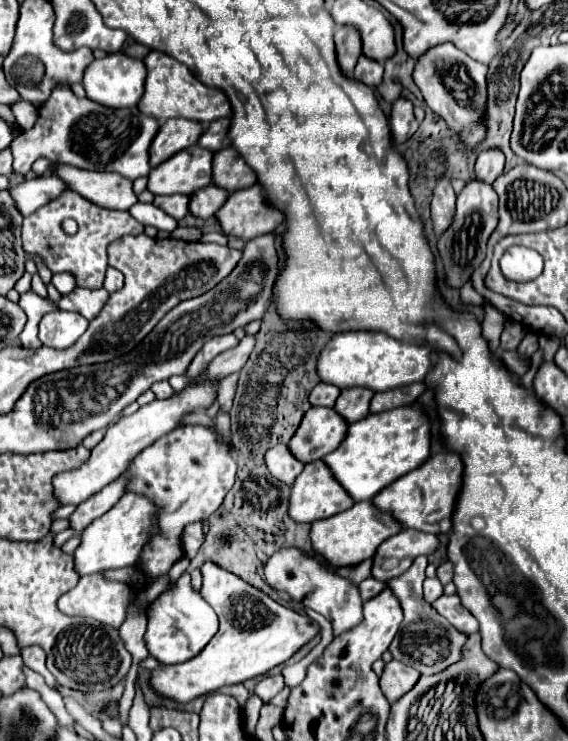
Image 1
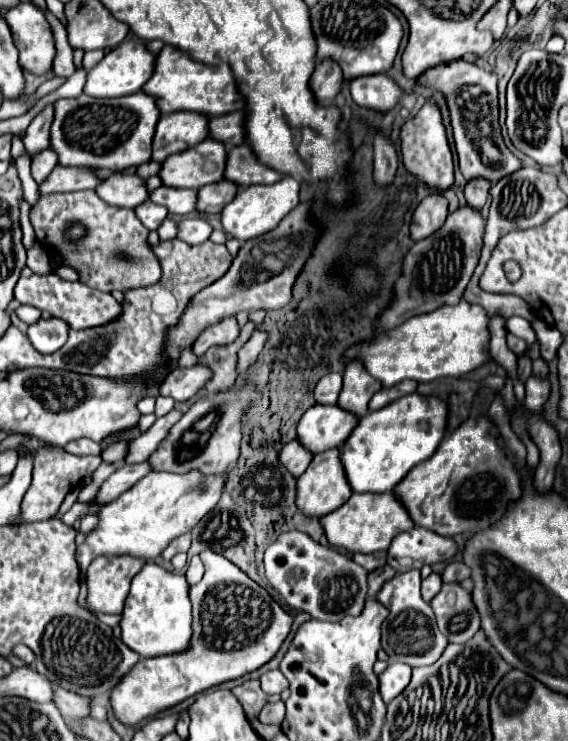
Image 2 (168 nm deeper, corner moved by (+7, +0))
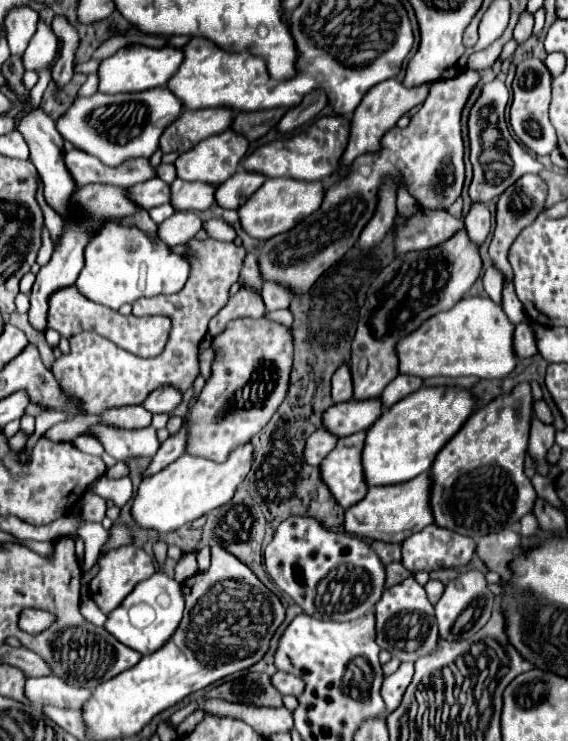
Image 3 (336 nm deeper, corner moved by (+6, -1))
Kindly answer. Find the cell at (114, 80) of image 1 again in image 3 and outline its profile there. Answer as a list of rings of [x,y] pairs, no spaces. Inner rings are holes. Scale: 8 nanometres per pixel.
[[[129,44],[117,50],[111,58],[99,64],[99,92],[105,94],[119,94],[119,92],[143,92],[149,88],[165,86],[167,80],[177,72],[183,60],[183,52],[177,48],[149,48],[143,44]]]

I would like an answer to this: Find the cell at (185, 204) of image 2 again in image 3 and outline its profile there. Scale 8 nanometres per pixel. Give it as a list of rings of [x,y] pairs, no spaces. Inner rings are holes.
[[[175,178],[171,184],[171,206],[177,212],[201,212],[213,204],[215,186],[203,182],[185,182]]]

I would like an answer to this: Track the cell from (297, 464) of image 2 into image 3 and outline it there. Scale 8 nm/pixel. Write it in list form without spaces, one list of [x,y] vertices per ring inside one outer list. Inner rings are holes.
[[[323,428],[315,430],[309,438],[307,438],[307,444],[305,444],[305,450],[303,450],[303,458],[309,466],[319,466],[321,460],[333,450],[333,446],[337,444],[337,436],[325,432]]]

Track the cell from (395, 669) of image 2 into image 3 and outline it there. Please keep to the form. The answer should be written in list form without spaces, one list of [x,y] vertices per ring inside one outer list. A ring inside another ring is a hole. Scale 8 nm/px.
[[[403,662],[397,672],[393,672],[391,676],[385,676],[383,686],[381,686],[381,696],[385,700],[387,712],[393,712],[399,706],[403,692],[411,682],[411,676],[413,676],[413,664],[411,662]]]

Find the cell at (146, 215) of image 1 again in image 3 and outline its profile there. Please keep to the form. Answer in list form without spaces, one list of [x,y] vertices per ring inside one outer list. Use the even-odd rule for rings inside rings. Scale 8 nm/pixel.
[[[163,204],[163,206],[155,206],[155,208],[151,208],[149,210],[149,216],[151,216],[151,220],[155,222],[155,224],[161,224],[163,220],[167,220],[169,216],[173,216],[175,214],[175,210],[169,206],[169,204]]]

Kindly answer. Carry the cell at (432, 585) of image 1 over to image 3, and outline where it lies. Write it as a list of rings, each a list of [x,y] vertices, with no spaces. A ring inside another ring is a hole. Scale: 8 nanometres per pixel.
[[[429,580],[429,582],[425,584],[425,592],[427,592],[427,598],[429,598],[431,604],[435,604],[435,602],[441,598],[443,588],[445,588],[445,586],[443,586],[439,580]]]

